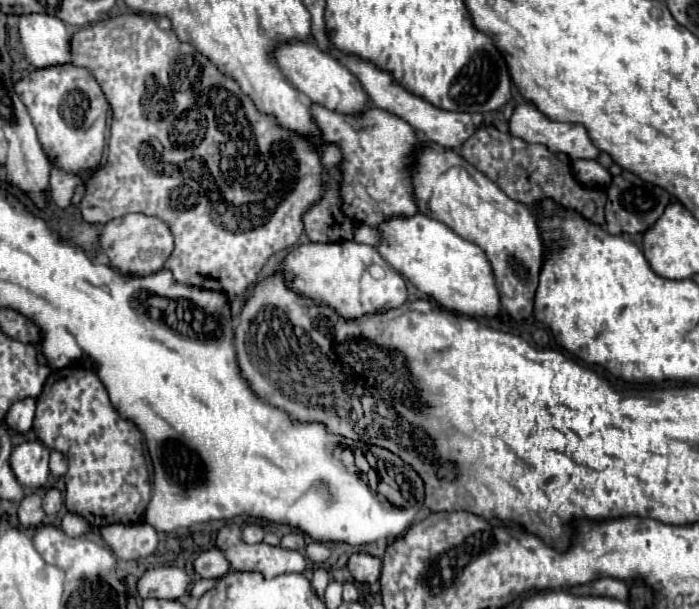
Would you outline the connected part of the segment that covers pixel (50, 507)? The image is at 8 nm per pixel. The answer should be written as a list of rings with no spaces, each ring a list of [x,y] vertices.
[[[51,488],[43,498],[43,510],[47,514],[57,514],[63,508],[63,494],[57,488]]]

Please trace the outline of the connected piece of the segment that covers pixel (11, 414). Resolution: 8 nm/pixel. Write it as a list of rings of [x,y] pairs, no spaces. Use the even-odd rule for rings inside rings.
[[[23,398],[21,402],[15,402],[7,412],[7,424],[13,430],[27,432],[35,418],[35,398]]]

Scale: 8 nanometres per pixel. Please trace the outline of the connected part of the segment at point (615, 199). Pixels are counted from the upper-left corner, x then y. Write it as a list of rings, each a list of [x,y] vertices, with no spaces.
[[[623,170],[619,176],[613,176],[607,190],[607,204],[605,204],[607,230],[611,234],[641,234],[663,214],[669,202],[671,202],[669,192],[655,186],[655,196],[653,196],[653,184]]]

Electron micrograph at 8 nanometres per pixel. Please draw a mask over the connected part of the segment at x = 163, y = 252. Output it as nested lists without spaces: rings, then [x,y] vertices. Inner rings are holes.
[[[125,214],[123,218],[115,218],[103,226],[99,246],[101,252],[109,258],[109,266],[113,266],[117,272],[125,276],[145,278],[163,266],[163,262],[173,250],[173,236],[167,224],[159,218],[143,214]]]

